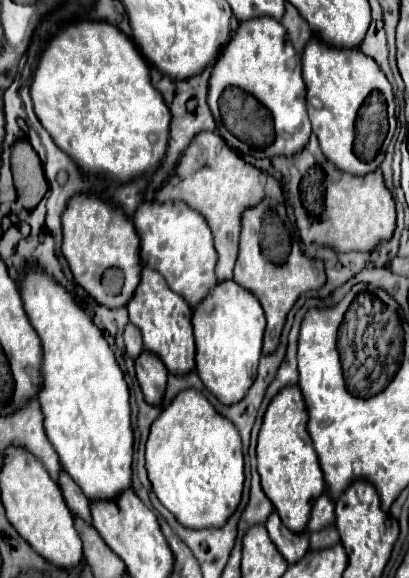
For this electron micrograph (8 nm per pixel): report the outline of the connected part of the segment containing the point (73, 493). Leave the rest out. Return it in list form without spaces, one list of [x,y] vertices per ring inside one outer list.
[[[61,472],[59,474],[59,486],[61,486],[61,492],[63,492],[63,498],[67,500],[67,506],[69,510],[85,520],[87,524],[91,524],[91,508],[89,508],[89,500],[83,496],[83,492],[77,488],[77,484],[71,480],[69,474]]]

